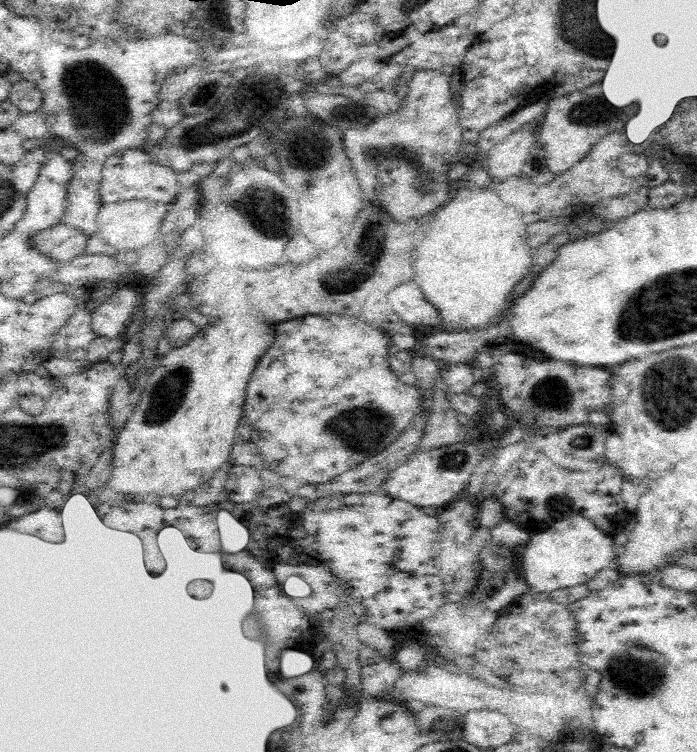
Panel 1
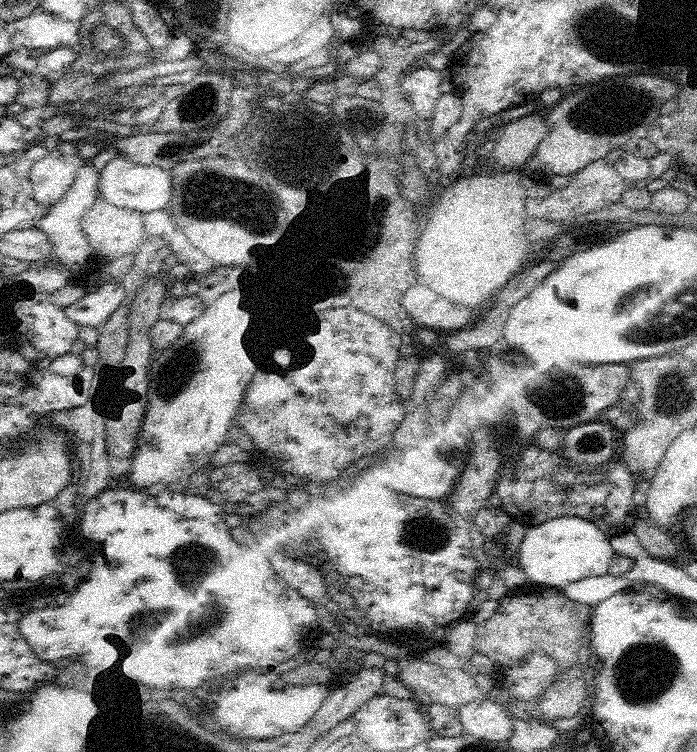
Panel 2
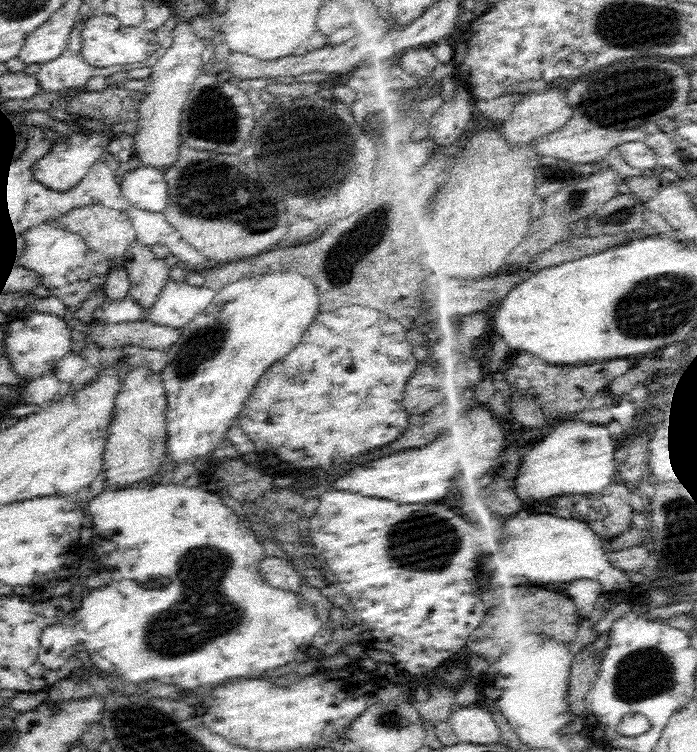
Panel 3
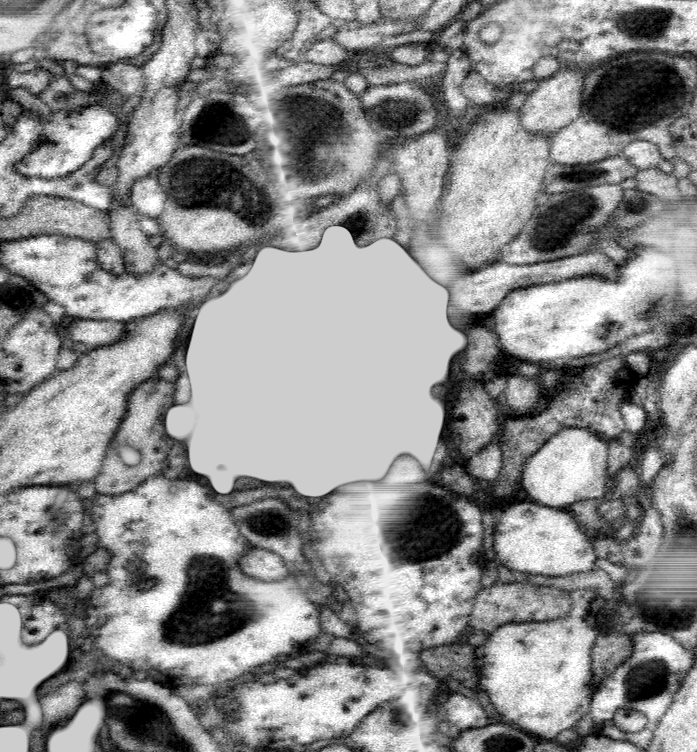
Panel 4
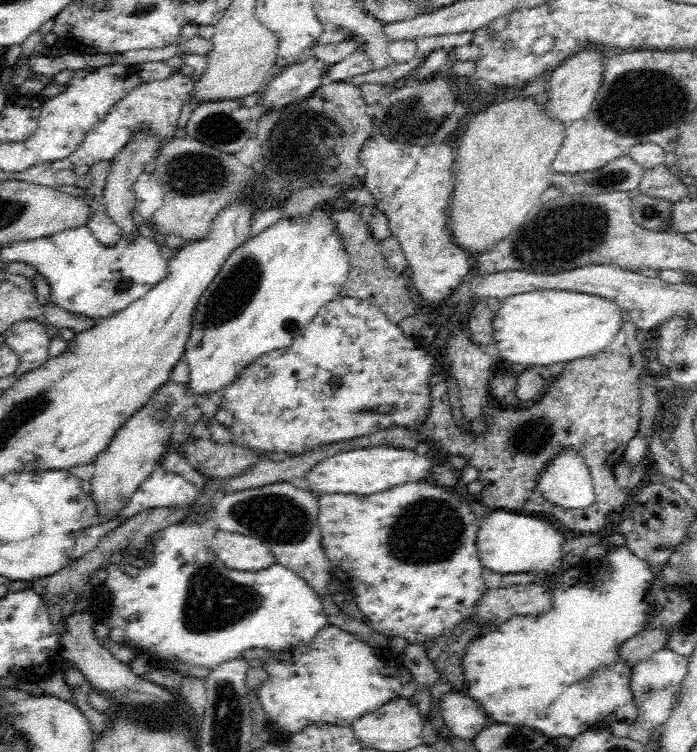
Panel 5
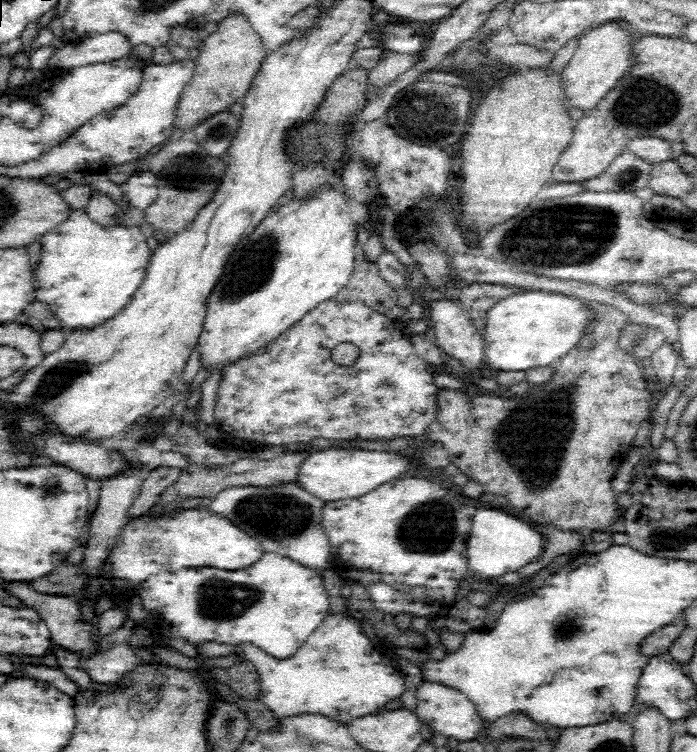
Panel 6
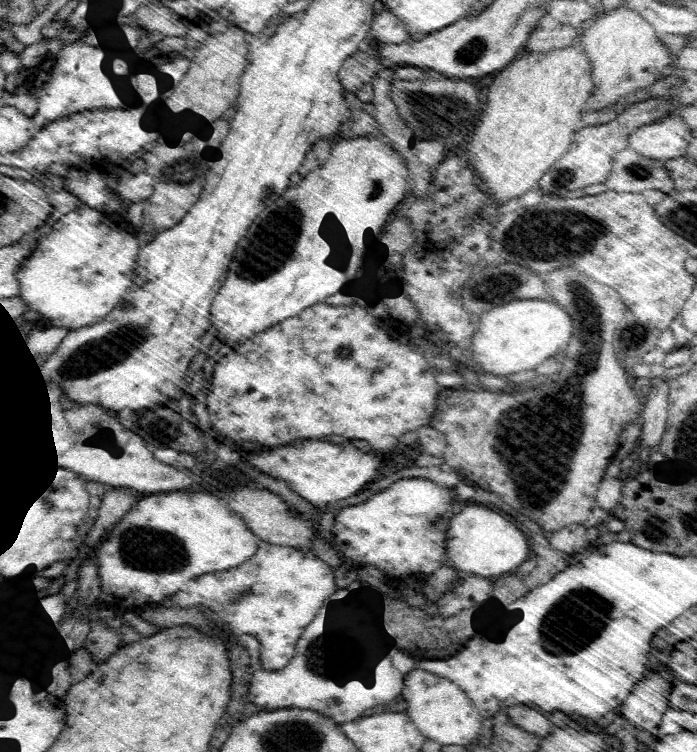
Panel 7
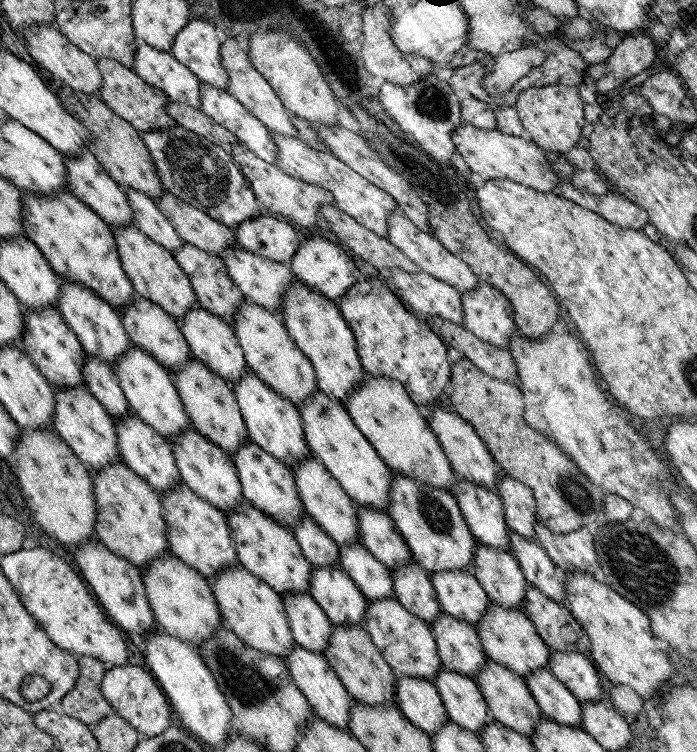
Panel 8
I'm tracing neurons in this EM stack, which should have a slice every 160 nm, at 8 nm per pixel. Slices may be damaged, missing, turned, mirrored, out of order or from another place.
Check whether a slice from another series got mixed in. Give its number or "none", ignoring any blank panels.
8

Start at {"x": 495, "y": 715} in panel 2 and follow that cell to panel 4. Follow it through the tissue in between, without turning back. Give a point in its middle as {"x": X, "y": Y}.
{"x": 466, "y": 713}

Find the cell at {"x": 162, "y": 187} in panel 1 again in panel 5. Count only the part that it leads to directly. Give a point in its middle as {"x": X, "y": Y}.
{"x": 149, "y": 196}

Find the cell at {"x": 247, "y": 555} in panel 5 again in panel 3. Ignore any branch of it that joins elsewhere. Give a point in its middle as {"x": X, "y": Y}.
{"x": 276, "y": 571}

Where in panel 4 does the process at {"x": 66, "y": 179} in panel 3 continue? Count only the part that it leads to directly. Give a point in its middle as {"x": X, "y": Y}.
{"x": 70, "y": 138}

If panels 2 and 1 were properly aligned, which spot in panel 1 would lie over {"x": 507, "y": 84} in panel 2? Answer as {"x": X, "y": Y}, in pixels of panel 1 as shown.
{"x": 512, "y": 81}

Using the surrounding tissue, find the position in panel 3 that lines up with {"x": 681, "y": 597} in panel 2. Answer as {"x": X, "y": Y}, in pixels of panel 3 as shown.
{"x": 674, "y": 594}

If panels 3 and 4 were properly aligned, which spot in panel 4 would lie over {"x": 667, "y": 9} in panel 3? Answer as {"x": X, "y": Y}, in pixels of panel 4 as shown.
{"x": 668, "y": 9}

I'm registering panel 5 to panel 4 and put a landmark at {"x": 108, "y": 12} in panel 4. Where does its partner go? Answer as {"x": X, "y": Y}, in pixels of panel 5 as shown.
{"x": 107, "y": 6}

